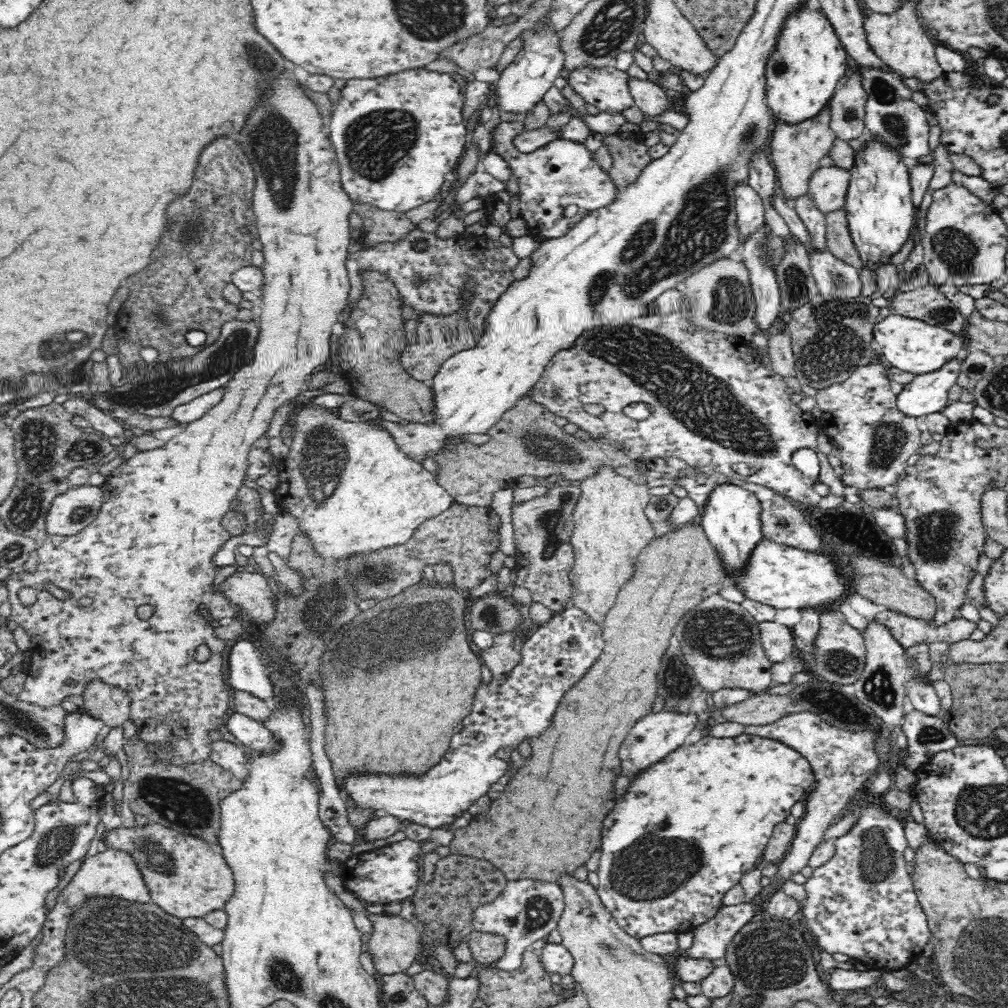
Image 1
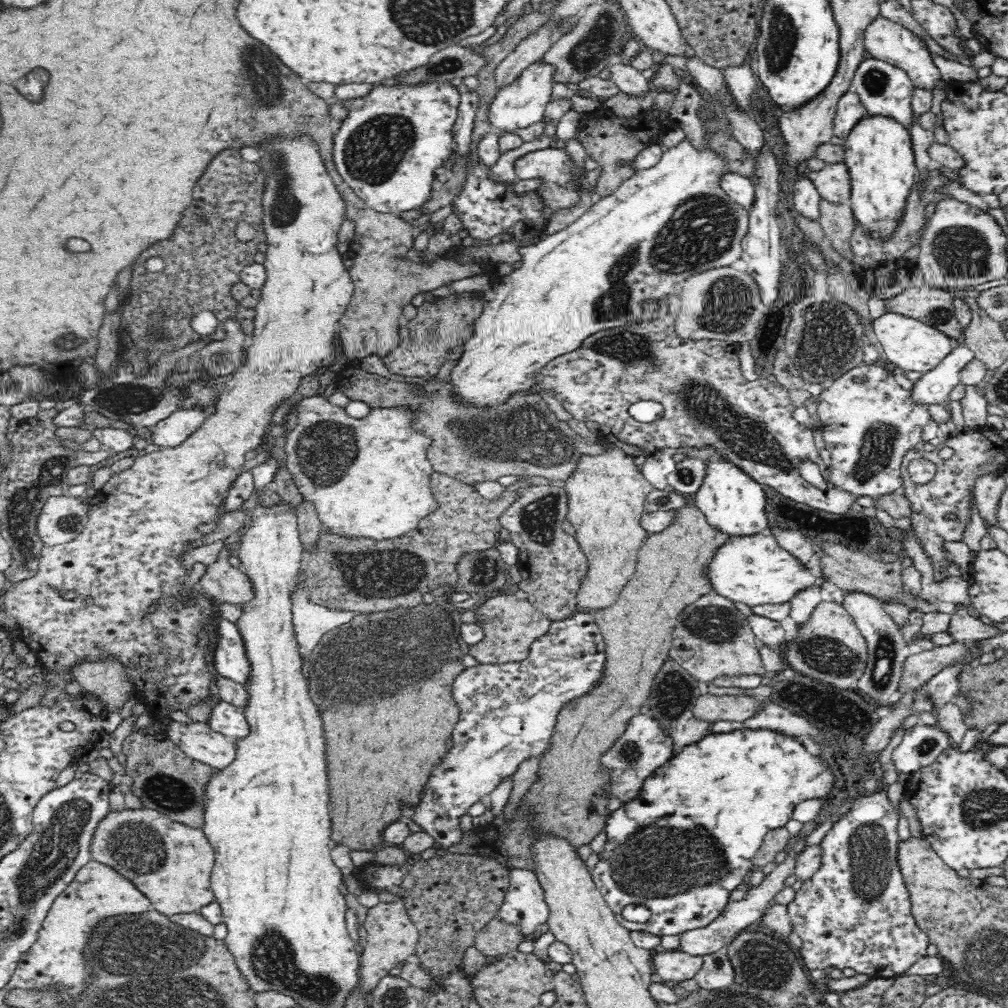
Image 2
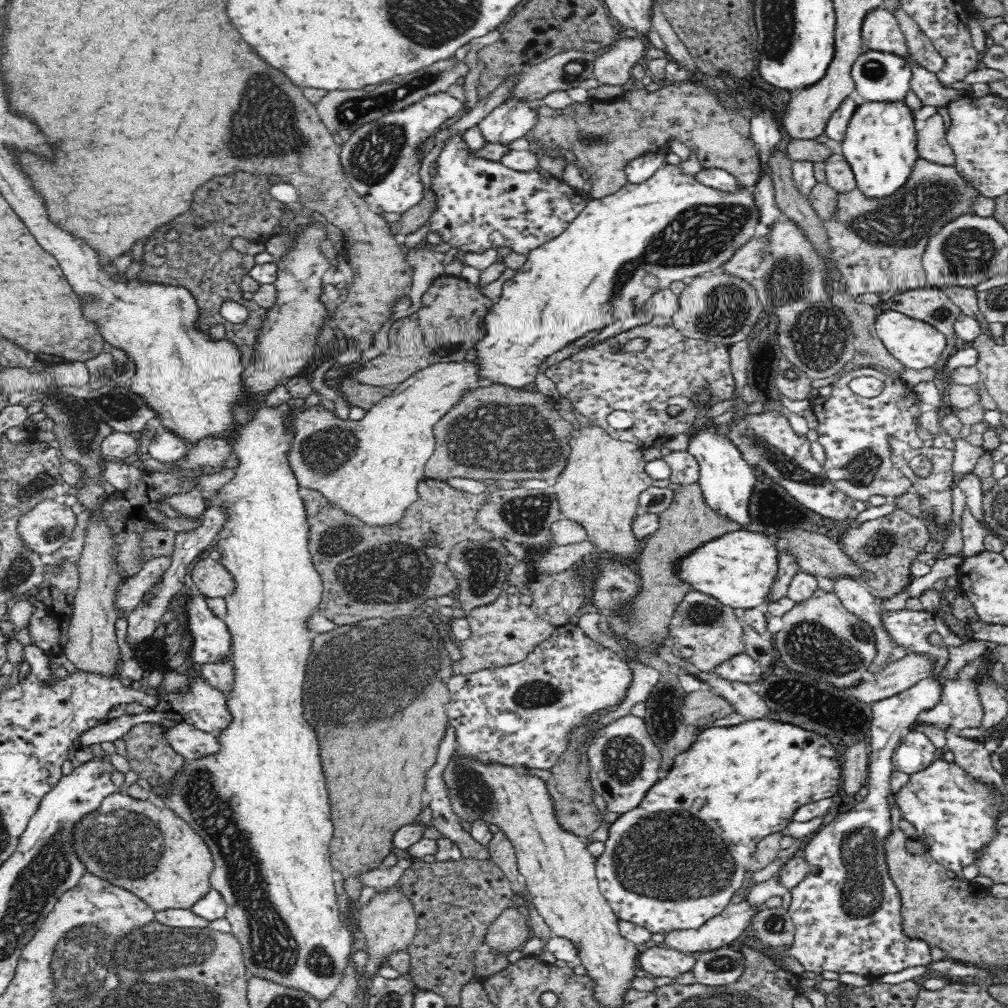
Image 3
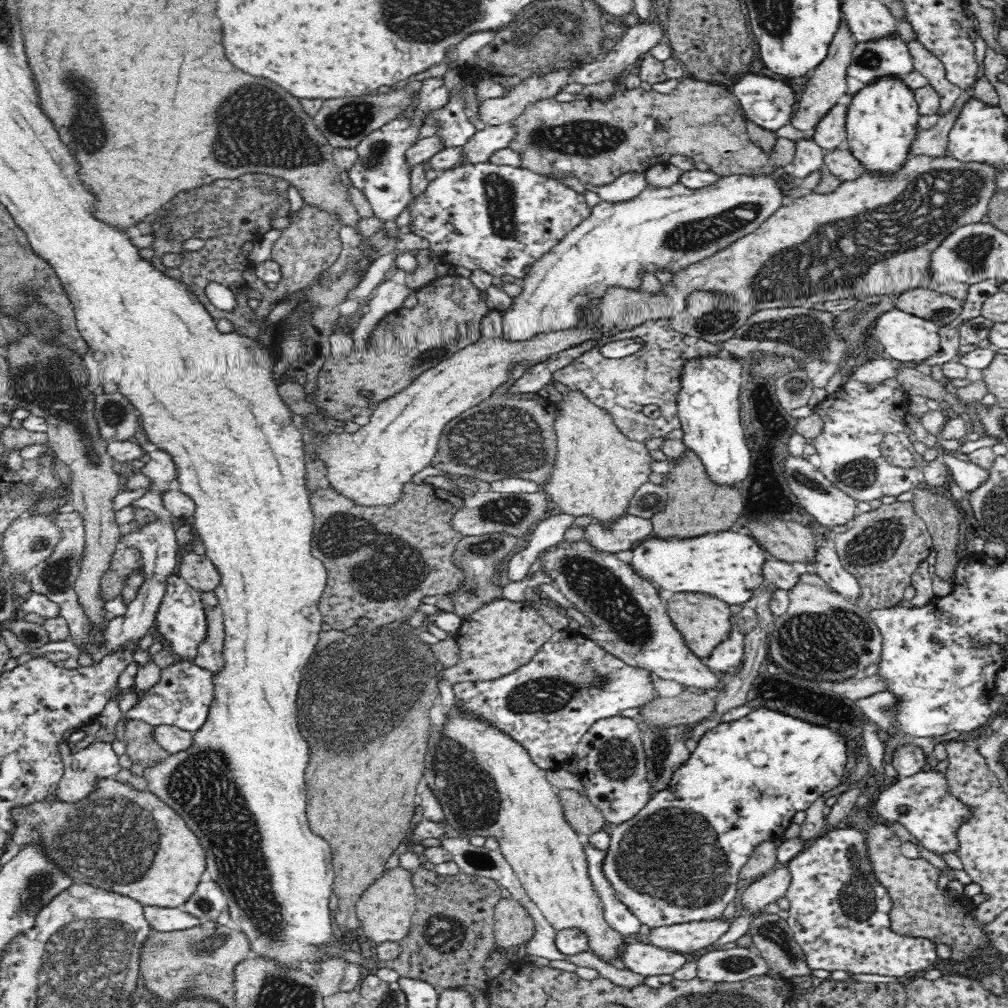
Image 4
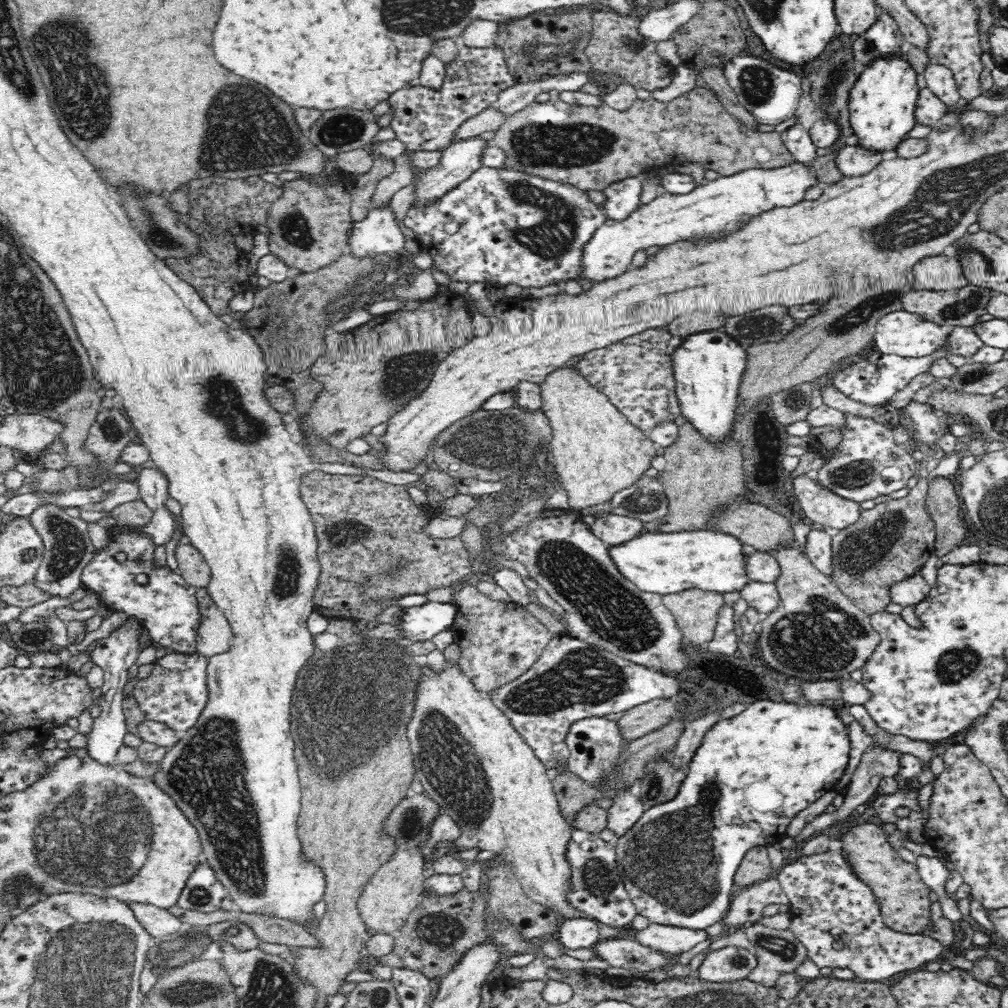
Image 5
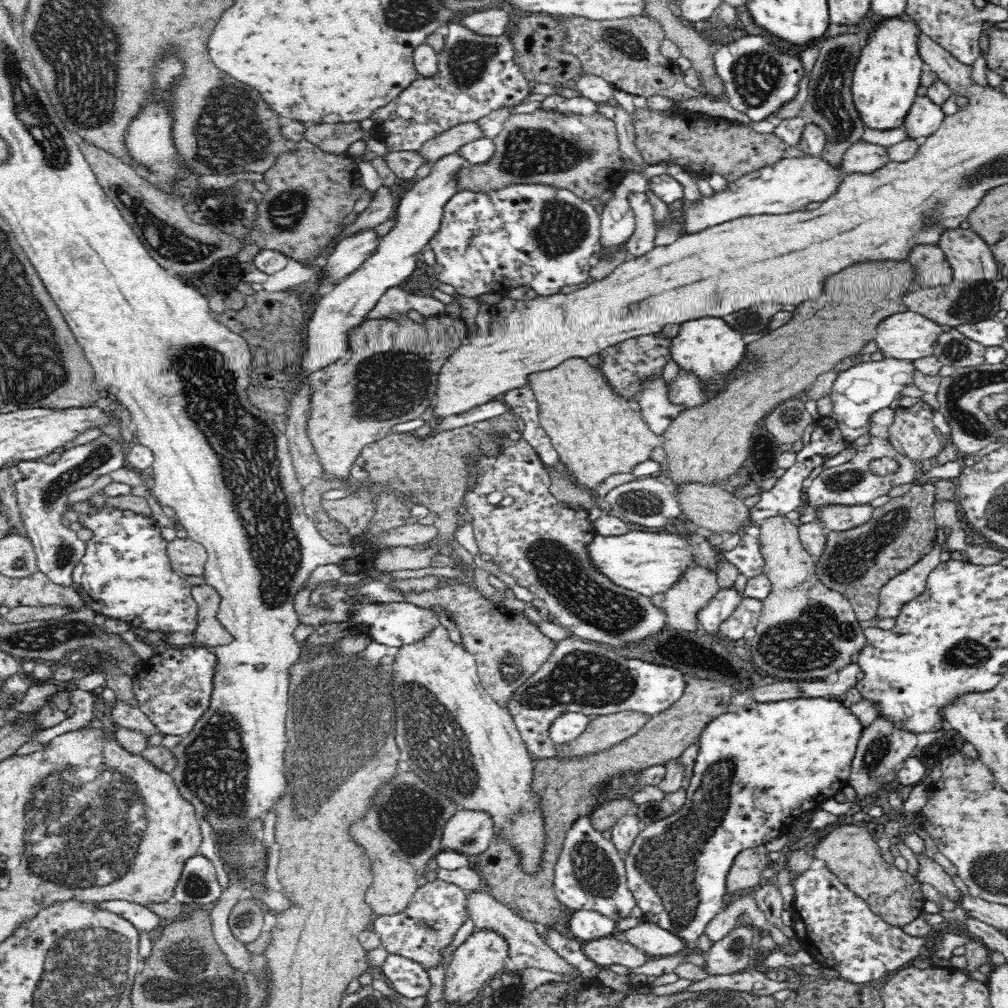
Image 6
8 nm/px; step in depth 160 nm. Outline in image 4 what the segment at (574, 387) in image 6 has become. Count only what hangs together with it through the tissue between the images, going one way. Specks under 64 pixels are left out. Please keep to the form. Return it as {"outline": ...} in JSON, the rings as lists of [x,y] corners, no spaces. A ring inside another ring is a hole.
{"outline":[[[569,391],[568,394],[560,395],[556,400],[556,408],[554,428],[557,434],[557,460],[549,480],[543,484],[544,490],[550,500],[556,502],[561,514],[569,514],[574,518],[587,516],[594,520],[592,523],[601,524],[603,528],[610,530],[620,516],[628,515],[632,496],[642,484],[648,482],[654,461],[651,453],[644,442],[626,438],[601,408],[589,404],[579,392]]]}

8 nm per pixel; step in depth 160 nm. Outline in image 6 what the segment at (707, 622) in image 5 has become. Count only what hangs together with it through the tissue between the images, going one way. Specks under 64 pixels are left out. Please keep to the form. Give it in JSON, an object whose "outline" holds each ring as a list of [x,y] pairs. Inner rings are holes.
{"outline":[[[688,568],[686,574],[670,590],[650,596],[658,608],[666,611],[668,626],[684,632],[703,630],[698,619],[700,610],[721,590],[716,576],[706,568]]]}

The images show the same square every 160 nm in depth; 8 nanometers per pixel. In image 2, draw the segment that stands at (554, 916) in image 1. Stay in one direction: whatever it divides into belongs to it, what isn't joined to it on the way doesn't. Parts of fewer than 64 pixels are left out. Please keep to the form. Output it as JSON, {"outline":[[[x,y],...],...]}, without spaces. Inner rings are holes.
{"outline":[[[509,871],[509,887],[497,910],[498,920],[515,926],[522,939],[534,941],[540,936],[540,926],[550,918],[549,910],[544,887],[535,871]]]}

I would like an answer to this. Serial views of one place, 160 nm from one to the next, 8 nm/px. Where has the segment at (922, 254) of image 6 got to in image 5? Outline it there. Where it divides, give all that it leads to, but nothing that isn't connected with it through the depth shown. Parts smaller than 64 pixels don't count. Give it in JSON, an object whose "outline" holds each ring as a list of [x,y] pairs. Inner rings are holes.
{"outline":[[[948,256],[924,258],[914,266],[915,290],[958,290],[969,284],[960,262]]]}

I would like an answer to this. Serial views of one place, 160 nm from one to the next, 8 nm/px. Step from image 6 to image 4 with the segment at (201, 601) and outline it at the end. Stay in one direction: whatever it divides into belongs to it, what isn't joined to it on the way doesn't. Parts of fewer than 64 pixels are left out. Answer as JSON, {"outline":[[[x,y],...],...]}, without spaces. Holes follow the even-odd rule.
{"outline":[[[214,591],[201,592],[201,599],[208,619],[208,640],[199,645],[199,654],[193,663],[216,676],[225,668],[225,658],[222,657],[224,614]]]}

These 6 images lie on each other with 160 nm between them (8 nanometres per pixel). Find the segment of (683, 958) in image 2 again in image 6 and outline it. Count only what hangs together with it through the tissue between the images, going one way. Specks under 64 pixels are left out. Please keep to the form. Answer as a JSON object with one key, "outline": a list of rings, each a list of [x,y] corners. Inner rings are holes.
{"outline":[[[619,936],[592,940],[581,946],[582,954],[600,966],[620,964],[626,968],[640,968],[652,958],[646,949],[638,948]]]}

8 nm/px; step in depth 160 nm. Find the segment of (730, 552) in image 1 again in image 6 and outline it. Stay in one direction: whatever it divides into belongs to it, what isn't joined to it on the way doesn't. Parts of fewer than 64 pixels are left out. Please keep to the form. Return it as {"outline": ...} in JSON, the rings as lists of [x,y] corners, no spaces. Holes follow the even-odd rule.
{"outline":[[[702,318],[682,324],[680,333],[672,339],[669,351],[679,370],[693,375],[701,386],[704,404],[712,402],[726,390],[728,374],[731,374],[745,357],[745,336],[734,331],[723,319]]]}

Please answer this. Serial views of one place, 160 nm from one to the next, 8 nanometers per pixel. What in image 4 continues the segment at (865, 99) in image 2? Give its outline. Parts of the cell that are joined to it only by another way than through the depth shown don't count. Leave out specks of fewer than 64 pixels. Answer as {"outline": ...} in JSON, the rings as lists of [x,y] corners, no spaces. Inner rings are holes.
{"outline":[[[900,35],[892,36],[876,42],[857,42],[847,75],[864,86],[870,86],[880,78],[901,80],[906,74],[914,72],[912,65],[913,58],[907,44],[900,39]]]}

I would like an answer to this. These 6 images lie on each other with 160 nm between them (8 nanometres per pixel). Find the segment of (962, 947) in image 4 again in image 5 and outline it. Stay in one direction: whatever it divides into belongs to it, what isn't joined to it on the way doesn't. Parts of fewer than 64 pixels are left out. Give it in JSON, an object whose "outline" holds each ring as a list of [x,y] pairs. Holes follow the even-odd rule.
{"outline":[[[874,823],[857,825],[842,836],[842,849],[854,867],[854,873],[872,887],[878,901],[885,925],[896,933],[925,936],[928,930],[936,933],[936,925],[930,918],[932,900],[928,897],[931,889],[922,881],[918,864],[906,862],[888,842],[888,835],[882,826]]]}

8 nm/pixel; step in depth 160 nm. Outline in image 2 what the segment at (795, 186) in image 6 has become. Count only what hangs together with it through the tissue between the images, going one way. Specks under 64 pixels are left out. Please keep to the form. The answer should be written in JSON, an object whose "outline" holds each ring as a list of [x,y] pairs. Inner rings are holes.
{"outline":[[[704,100],[701,108],[703,111],[702,125],[702,146],[694,145],[690,137],[685,137],[684,140],[678,142],[678,146],[669,148],[663,152],[660,162],[657,162],[653,167],[637,170],[634,176],[628,178],[608,196],[599,198],[589,210],[586,210],[578,220],[574,220],[570,226],[556,232],[554,234],[542,235],[538,243],[519,248],[521,255],[520,268],[512,271],[509,275],[494,279],[492,290],[494,290],[494,300],[487,302],[480,314],[480,317],[475,321],[474,334],[467,344],[463,346],[463,353],[460,355],[458,362],[454,364],[450,375],[447,376],[446,388],[450,389],[453,398],[465,406],[465,408],[494,408],[500,406],[512,397],[512,394],[526,393],[529,388],[532,388],[537,381],[537,374],[540,369],[543,369],[550,361],[560,355],[576,351],[580,348],[585,338],[588,338],[596,331],[606,330],[618,326],[625,326],[630,323],[636,323],[640,320],[648,310],[648,304],[652,300],[666,297],[672,292],[674,284],[685,281],[694,274],[700,274],[711,268],[720,268],[721,266],[730,266],[742,256],[742,240],[748,231],[749,213],[746,213],[742,207],[734,203],[730,196],[721,187],[721,182],[726,174],[731,174],[728,169],[728,159],[716,151],[710,143],[705,143],[707,138],[712,138],[716,134],[732,134],[734,125],[730,121],[730,117],[724,113],[722,105],[718,105],[716,101]]]}

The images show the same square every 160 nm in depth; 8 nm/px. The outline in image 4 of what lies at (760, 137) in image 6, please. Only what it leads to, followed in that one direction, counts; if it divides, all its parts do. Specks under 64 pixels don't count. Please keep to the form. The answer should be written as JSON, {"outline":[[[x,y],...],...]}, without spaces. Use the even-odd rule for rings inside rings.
{"outline":[[[689,76],[682,78],[670,94],[661,94],[641,87],[616,91],[612,100],[600,102],[592,98],[558,102],[548,98],[526,106],[526,110],[513,120],[516,136],[508,146],[522,155],[522,167],[548,178],[576,177],[584,185],[612,185],[628,171],[642,171],[658,164],[668,163],[675,154],[690,156],[695,162],[705,162],[721,177],[766,177],[778,166],[790,167],[796,156],[796,141],[778,137],[774,160],[752,142],[748,134],[746,117],[740,99],[729,92],[724,83],[714,84]]]}

